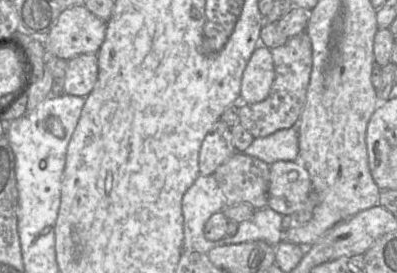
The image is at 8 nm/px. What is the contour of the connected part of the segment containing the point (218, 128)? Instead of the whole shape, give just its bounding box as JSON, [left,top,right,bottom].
[199,120,235,175]

